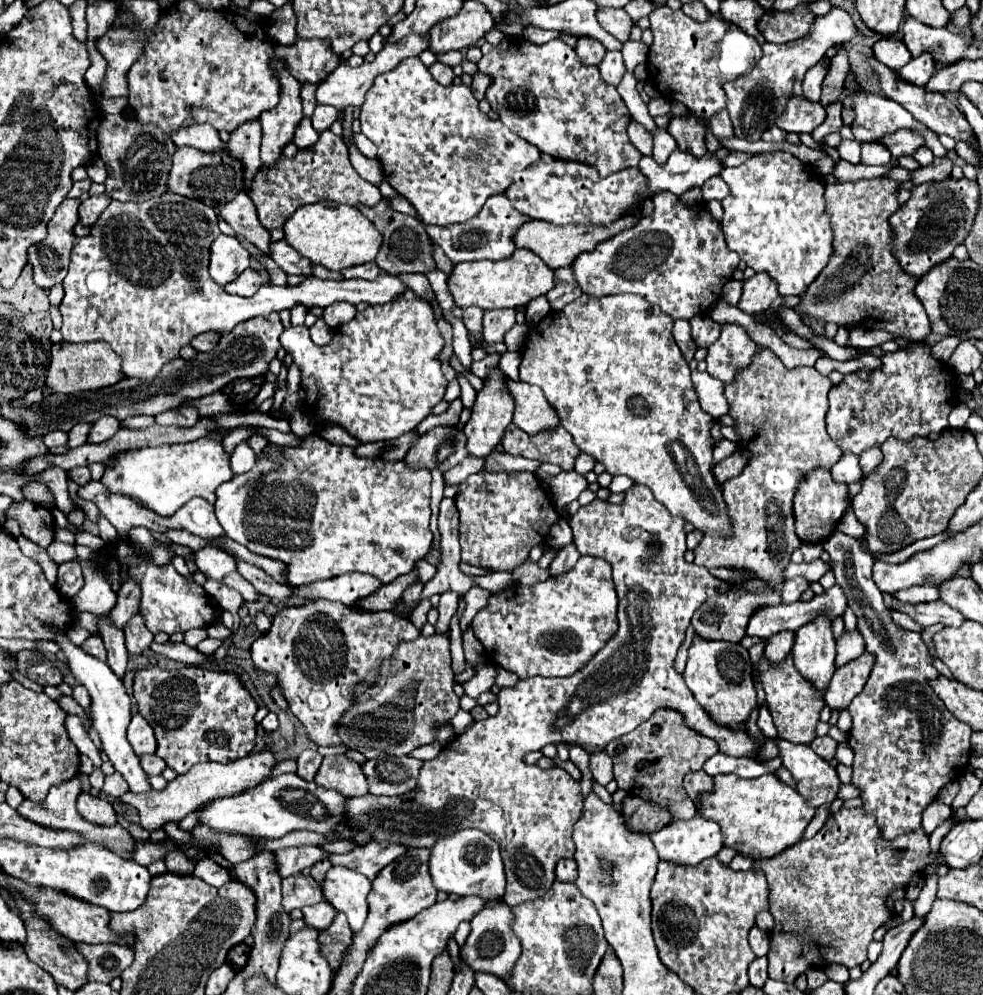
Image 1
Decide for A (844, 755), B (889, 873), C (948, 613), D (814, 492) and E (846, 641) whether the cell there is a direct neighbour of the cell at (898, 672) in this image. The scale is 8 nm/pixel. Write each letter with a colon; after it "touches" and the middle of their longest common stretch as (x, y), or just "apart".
A: touches (852, 752)
B: touches (880, 831)
C: touches (885, 604)
D: touches (829, 536)
E: touches (862, 638)

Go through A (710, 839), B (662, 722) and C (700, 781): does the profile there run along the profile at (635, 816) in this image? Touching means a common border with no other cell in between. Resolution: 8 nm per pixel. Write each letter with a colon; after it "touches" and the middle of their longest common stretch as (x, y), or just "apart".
A: touches (661, 828)
B: touches (652, 804)
C: apart

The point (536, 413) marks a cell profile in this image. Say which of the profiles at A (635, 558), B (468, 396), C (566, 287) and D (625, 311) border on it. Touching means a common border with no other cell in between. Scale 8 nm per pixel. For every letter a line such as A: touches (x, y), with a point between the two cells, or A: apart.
A: apart
B: apart
C: apart
D: touches (544, 398)

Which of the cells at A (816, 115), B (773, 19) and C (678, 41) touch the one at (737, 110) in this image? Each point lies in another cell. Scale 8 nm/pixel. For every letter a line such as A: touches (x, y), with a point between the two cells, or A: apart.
A: touches (783, 109)
B: touches (793, 38)
C: touches (739, 76)

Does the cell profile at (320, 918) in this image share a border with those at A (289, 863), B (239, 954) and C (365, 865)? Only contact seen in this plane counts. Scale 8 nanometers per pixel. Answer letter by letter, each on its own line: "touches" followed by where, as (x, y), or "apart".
A: apart
B: apart
C: apart

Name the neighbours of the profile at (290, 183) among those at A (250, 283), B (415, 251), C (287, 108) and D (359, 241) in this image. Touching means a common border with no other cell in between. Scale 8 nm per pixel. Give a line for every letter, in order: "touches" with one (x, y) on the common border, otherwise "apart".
A: apart
B: touches (369, 205)
C: touches (273, 165)
D: touches (312, 203)

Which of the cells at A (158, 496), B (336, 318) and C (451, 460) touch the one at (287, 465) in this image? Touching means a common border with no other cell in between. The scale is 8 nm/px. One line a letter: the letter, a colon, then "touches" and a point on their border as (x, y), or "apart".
A: touches (219, 486)
B: apart
C: touches (415, 469)

